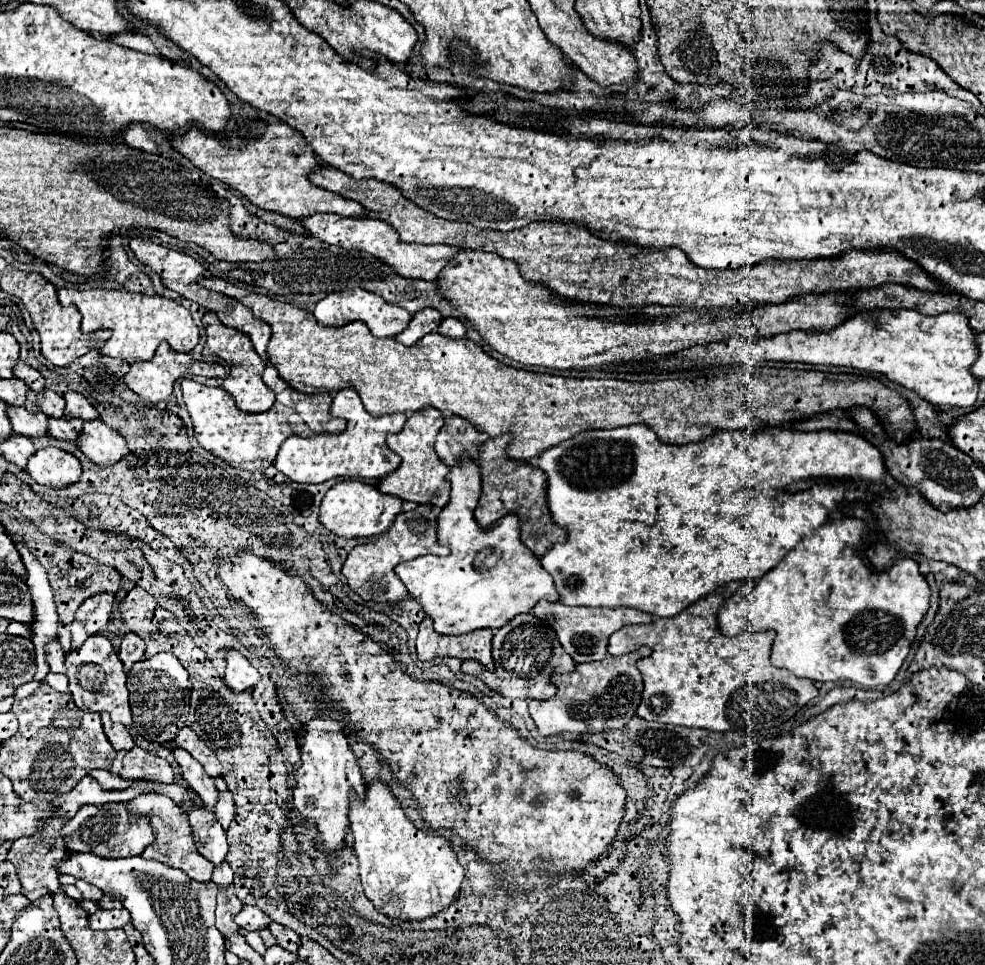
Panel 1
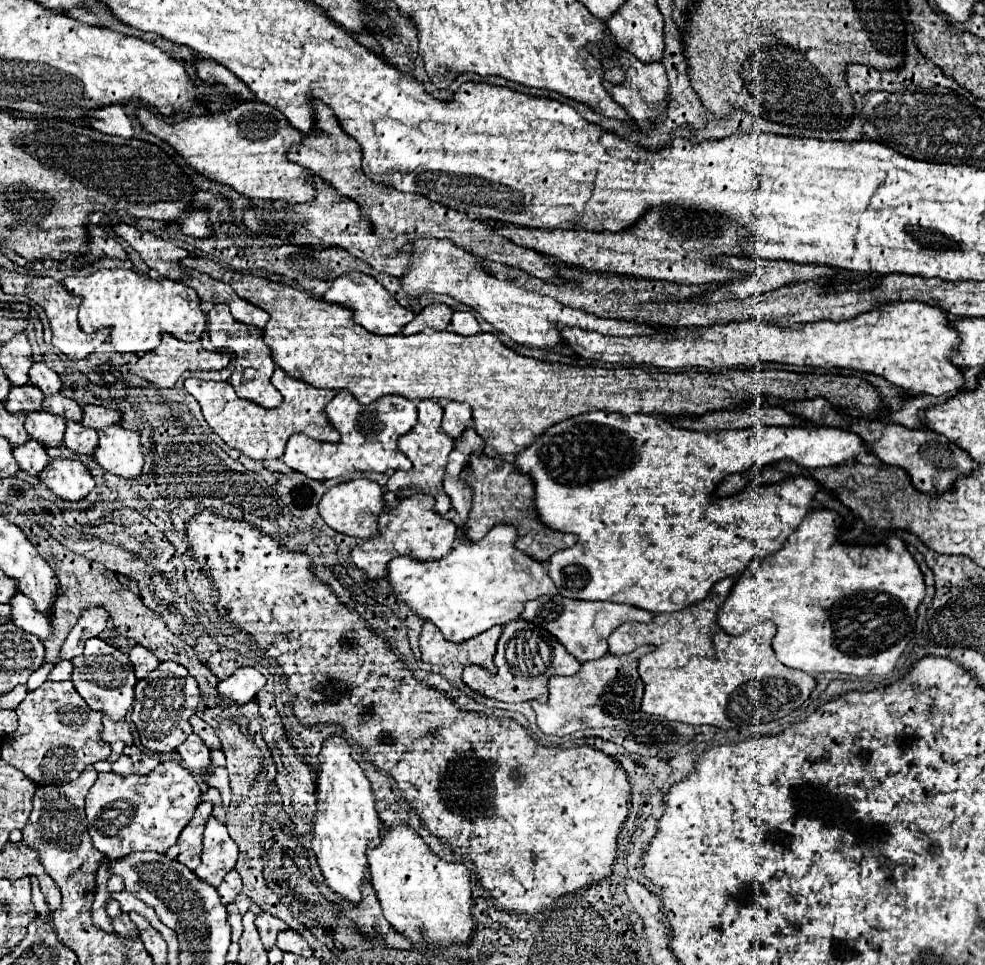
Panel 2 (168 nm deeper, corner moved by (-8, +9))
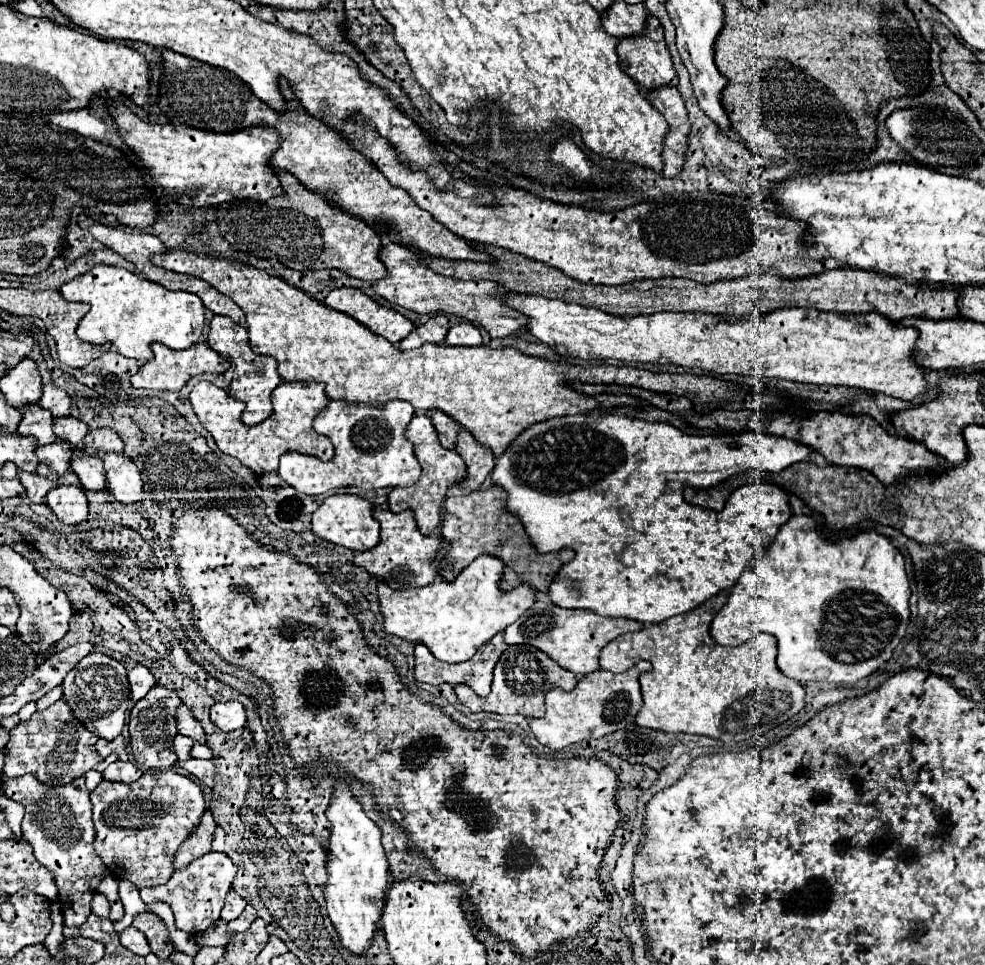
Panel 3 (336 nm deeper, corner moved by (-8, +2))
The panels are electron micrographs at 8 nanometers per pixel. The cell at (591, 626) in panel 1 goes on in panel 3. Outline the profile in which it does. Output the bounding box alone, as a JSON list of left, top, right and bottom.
[504,599,644,675]

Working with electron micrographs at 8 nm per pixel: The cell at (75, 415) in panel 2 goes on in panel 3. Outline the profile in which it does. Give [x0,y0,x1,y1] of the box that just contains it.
[54,417,88,449]

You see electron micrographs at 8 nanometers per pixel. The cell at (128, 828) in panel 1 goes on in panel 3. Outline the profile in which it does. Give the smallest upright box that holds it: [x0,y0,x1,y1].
[90,769,206,889]

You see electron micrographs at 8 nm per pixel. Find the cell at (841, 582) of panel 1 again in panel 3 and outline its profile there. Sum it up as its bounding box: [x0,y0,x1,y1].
[710,515,910,685]

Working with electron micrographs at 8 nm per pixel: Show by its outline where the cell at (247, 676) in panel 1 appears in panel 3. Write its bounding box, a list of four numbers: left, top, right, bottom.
[210,701,246,733]

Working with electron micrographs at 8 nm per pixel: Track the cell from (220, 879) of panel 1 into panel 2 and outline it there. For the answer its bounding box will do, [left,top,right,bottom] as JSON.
[218,870,242,904]

